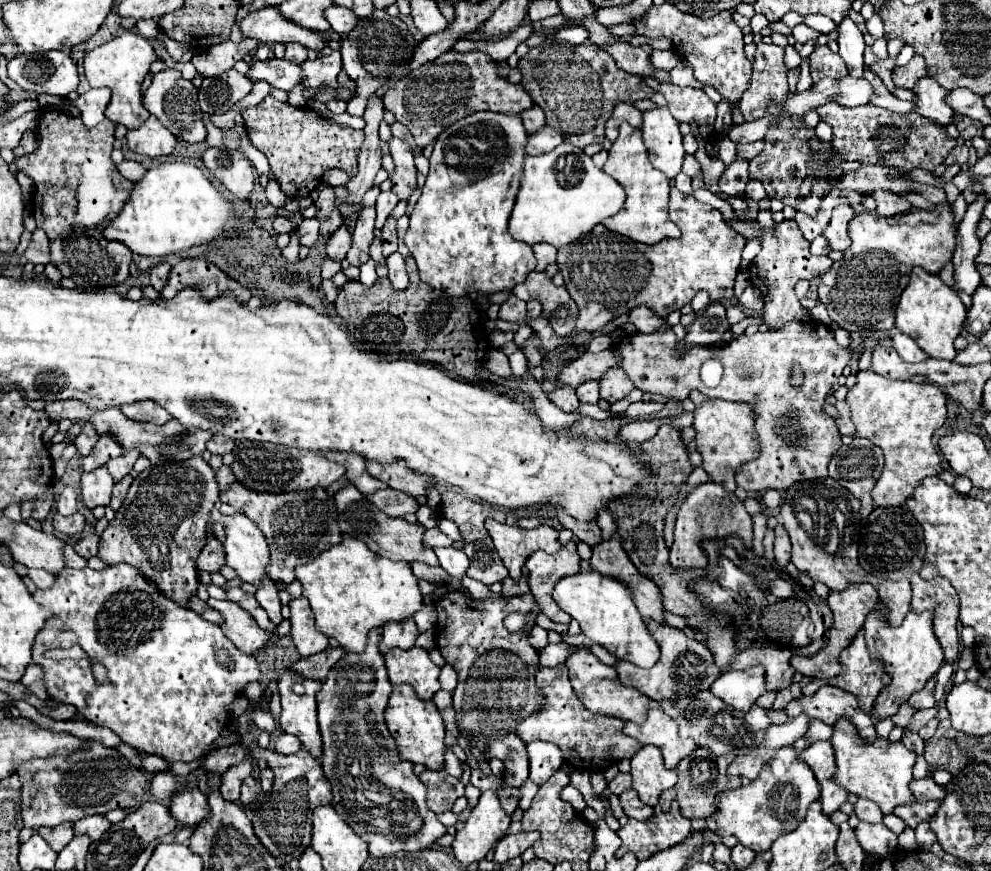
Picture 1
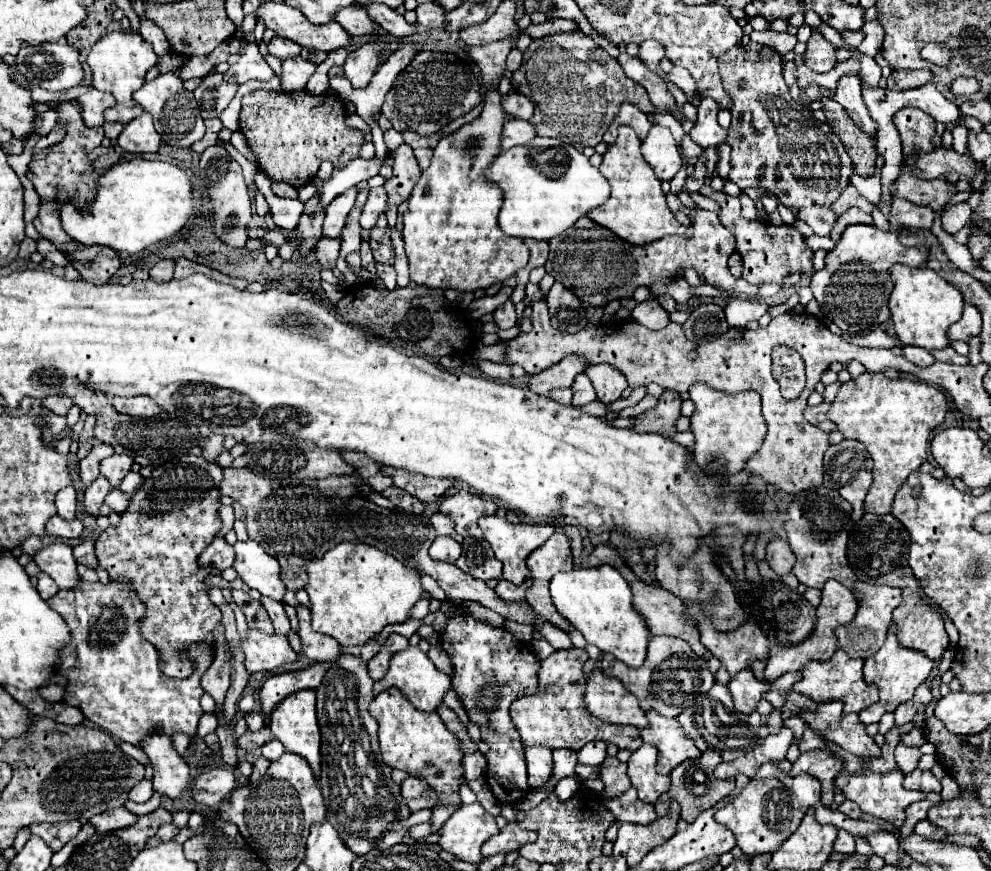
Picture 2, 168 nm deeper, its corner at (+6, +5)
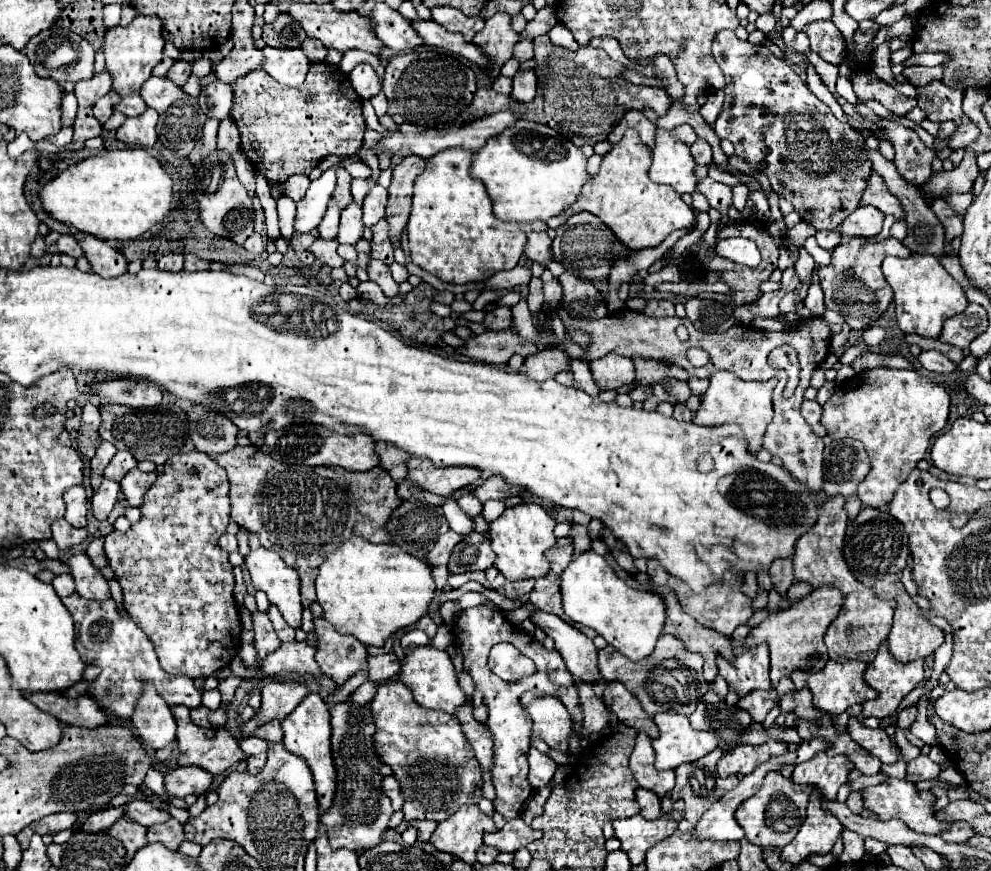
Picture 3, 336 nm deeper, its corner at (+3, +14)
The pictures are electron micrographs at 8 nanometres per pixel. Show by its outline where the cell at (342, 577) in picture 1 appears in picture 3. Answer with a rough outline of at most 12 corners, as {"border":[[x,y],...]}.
{"border":[[351,537],[319,565],[323,619],[381,647],[433,601],[431,567]]}

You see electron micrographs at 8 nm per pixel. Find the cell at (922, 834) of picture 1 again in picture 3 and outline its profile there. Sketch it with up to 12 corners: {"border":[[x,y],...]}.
{"border":[[955,821],[941,833],[945,841],[967,841],[975,831]]}

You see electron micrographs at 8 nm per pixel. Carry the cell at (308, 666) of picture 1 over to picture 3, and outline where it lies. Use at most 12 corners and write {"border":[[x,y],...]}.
{"border":[[269,681],[261,709],[235,737],[285,719],[307,693],[305,683]]}

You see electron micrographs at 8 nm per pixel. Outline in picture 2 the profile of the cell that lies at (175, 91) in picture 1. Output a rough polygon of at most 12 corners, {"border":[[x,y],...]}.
{"border":[[174,72],[144,82],[134,100],[164,144],[190,148],[206,128]]}

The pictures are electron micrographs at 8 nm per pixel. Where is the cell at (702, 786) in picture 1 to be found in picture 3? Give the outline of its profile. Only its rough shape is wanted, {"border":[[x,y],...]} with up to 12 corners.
{"border":[[721,749],[675,769],[671,799],[699,817],[739,779],[719,777]]}

